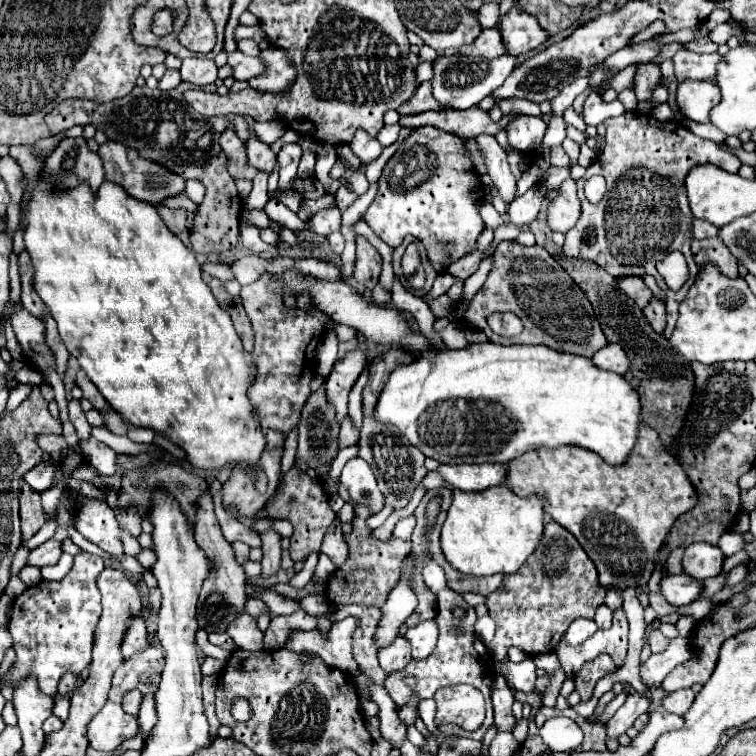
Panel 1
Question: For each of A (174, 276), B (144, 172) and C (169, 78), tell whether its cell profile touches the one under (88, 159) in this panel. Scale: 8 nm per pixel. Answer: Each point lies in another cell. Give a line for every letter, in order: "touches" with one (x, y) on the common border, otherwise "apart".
A: touches (68, 187)
B: touches (102, 165)
C: apart

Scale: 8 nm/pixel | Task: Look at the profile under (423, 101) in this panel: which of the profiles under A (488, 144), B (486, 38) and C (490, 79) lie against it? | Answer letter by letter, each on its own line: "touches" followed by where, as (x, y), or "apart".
A: apart
B: apart
C: touches (436, 98)

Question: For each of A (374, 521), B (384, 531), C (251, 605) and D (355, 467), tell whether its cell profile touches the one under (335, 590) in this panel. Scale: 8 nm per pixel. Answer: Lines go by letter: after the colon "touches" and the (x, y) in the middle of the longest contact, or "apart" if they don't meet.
A: touches (367, 524)
B: touches (379, 539)
C: apart
D: touches (365, 507)

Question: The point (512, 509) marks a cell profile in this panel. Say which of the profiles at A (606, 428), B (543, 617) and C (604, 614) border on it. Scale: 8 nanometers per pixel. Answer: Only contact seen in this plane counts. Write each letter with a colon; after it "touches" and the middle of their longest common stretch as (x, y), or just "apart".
A: touches (477, 490)
B: touches (531, 554)
C: apart

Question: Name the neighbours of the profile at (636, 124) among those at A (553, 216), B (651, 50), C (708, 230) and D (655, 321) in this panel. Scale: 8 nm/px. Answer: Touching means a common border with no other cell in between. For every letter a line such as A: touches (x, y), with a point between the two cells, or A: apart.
A: touches (577, 220)
B: apart
C: touches (691, 229)
D: touches (665, 317)

